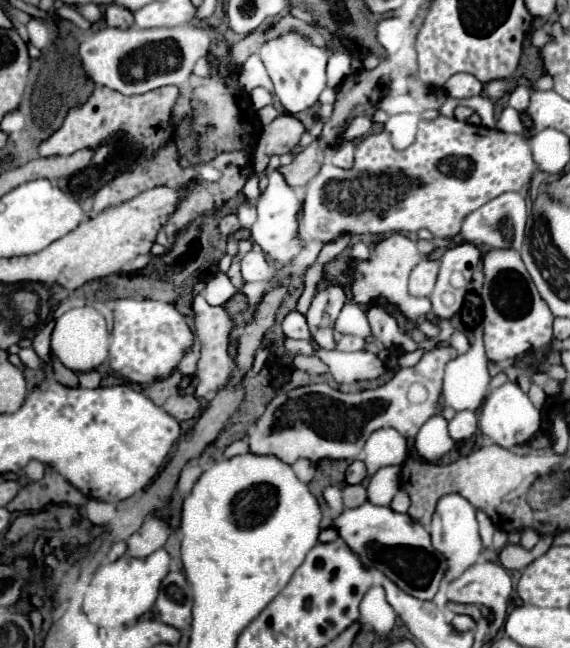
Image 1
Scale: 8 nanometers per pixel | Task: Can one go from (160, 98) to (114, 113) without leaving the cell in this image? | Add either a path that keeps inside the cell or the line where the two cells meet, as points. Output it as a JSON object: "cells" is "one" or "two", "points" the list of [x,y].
{"cells":"one","points":[[137,115]]}

